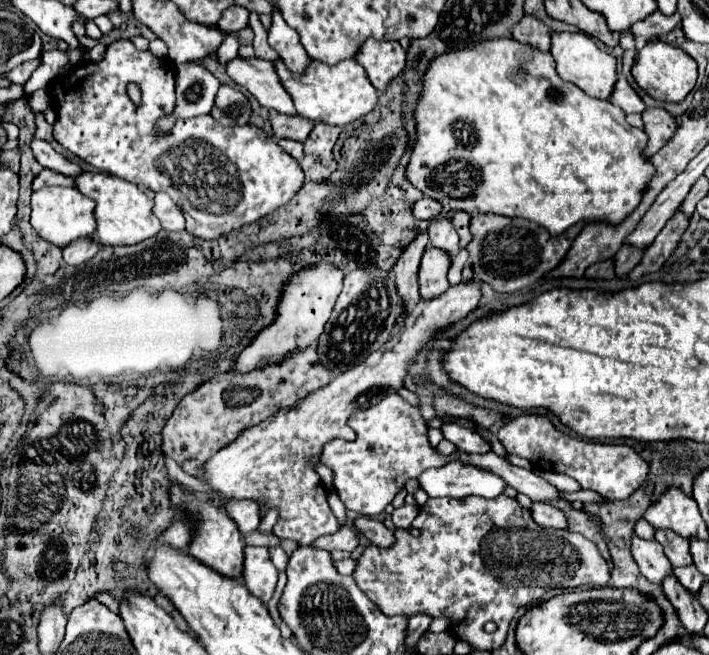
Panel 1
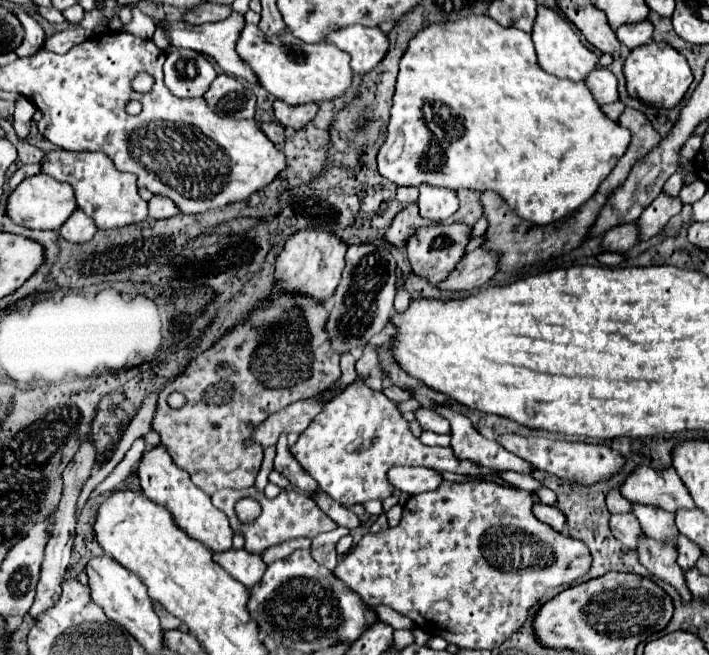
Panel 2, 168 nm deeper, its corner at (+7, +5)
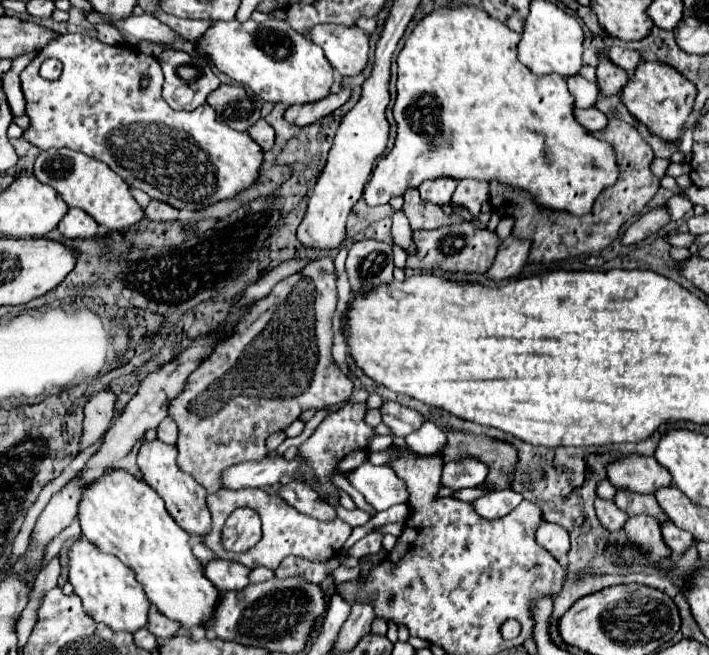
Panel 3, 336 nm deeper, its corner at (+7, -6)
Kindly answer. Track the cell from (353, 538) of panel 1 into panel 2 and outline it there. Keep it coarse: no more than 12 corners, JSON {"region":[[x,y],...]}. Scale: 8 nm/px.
{"region":[[286,540],[268,548],[266,564],[286,558],[292,550],[310,548],[310,540]]}

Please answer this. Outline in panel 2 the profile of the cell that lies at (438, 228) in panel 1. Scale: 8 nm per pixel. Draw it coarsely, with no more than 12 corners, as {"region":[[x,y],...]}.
{"region":[[420,186],[420,216],[444,222],[458,210],[456,192]]}

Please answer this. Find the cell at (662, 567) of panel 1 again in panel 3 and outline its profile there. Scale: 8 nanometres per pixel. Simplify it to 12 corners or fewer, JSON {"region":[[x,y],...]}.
{"region":[[596,497],[594,507],[608,531],[620,531],[628,515],[614,501]]}

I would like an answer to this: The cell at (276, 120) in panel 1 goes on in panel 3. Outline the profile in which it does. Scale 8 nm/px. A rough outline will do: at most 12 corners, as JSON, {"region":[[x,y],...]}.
{"region":[[350,89],[328,93],[316,103],[292,105],[286,121],[298,127],[316,123],[350,99]]}

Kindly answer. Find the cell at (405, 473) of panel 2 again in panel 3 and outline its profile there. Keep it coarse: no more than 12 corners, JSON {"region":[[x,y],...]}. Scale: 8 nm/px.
{"region":[[364,463],[348,483],[376,509],[408,501],[406,483],[388,467]]}

